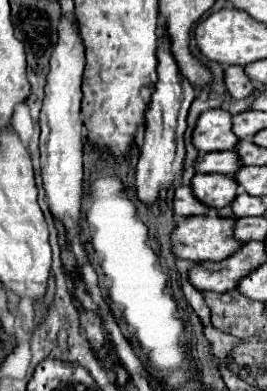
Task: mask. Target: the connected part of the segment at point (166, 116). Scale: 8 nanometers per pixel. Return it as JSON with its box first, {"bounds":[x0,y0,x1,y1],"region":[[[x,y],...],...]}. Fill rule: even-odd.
{"bounds":[136,33,196,203],"region":[[[164,33],[158,39],[158,81],[154,85],[154,93],[150,97],[148,109],[144,113],[146,129],[140,147],[140,157],[136,165],[136,189],[138,197],[144,203],[154,203],[162,187],[174,185],[174,177],[182,173],[184,163],[184,131],[186,131],[186,115],[192,99],[196,97],[196,89],[190,81],[180,73],[178,63],[170,51],[170,37]]]}

